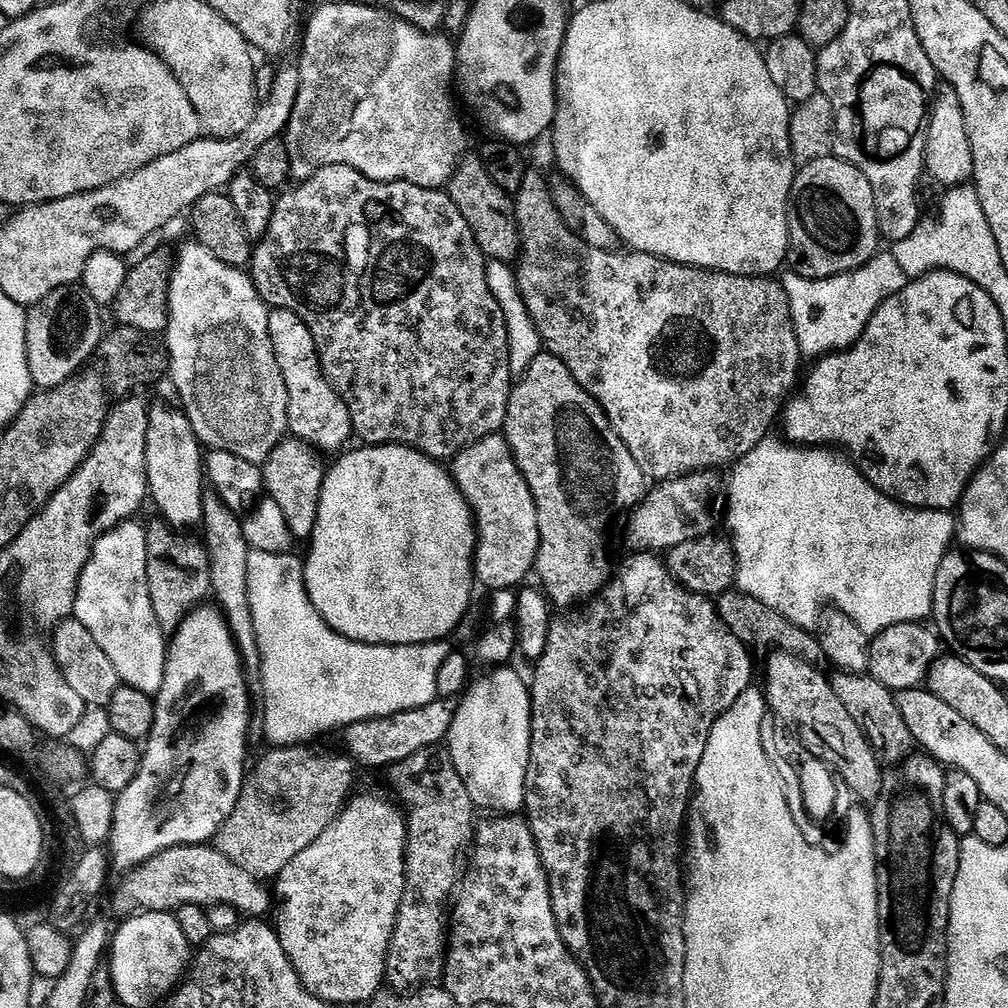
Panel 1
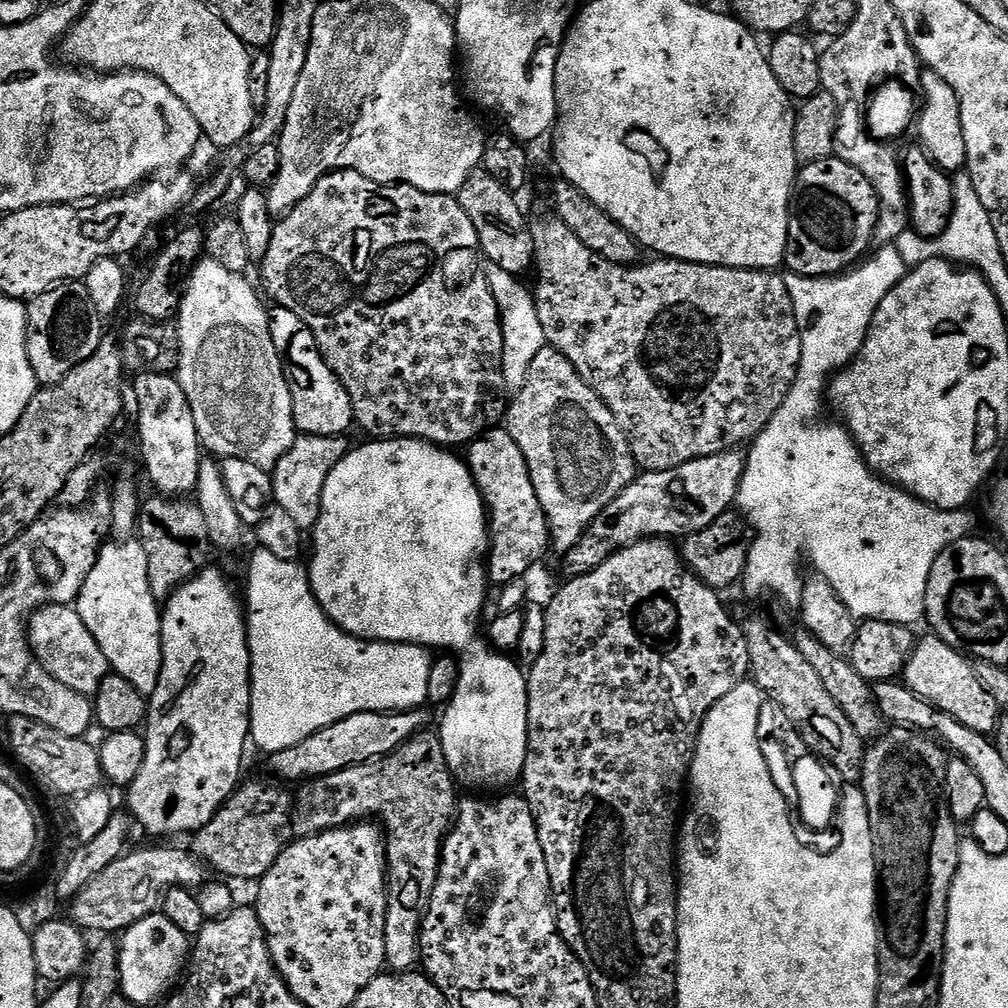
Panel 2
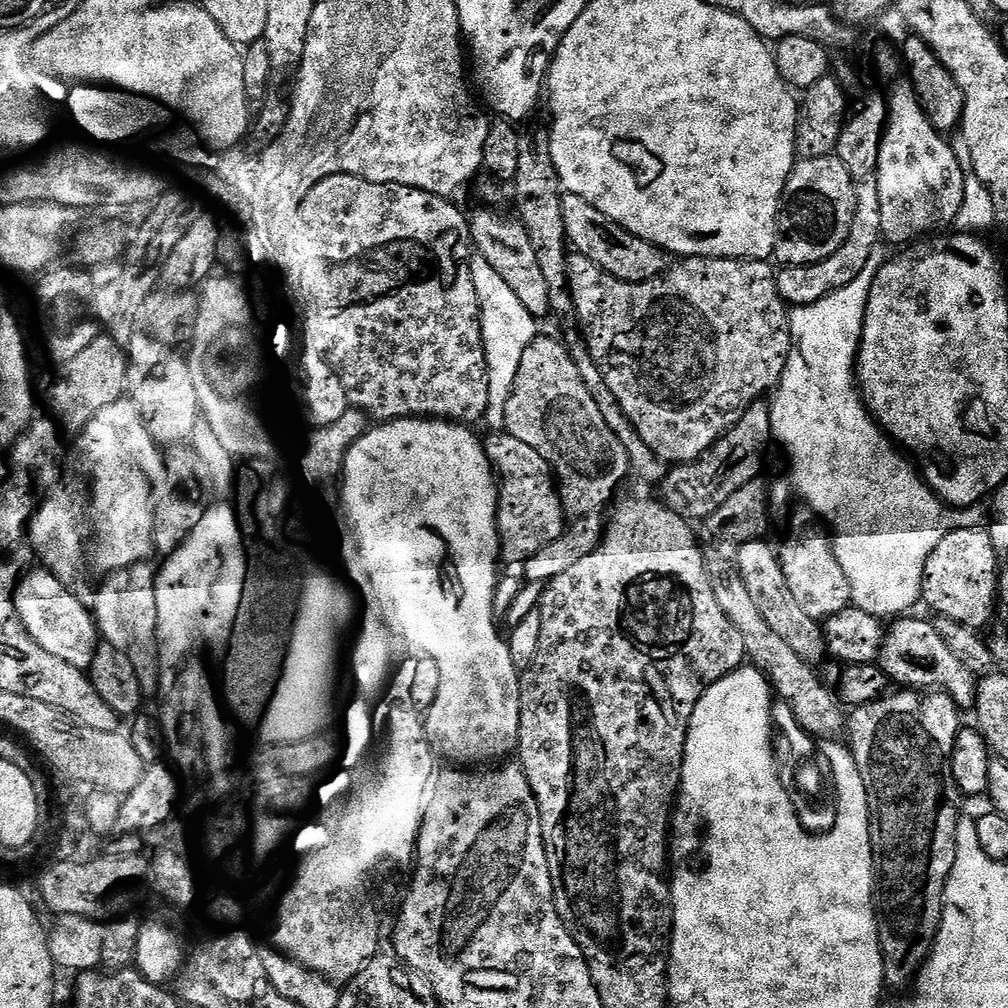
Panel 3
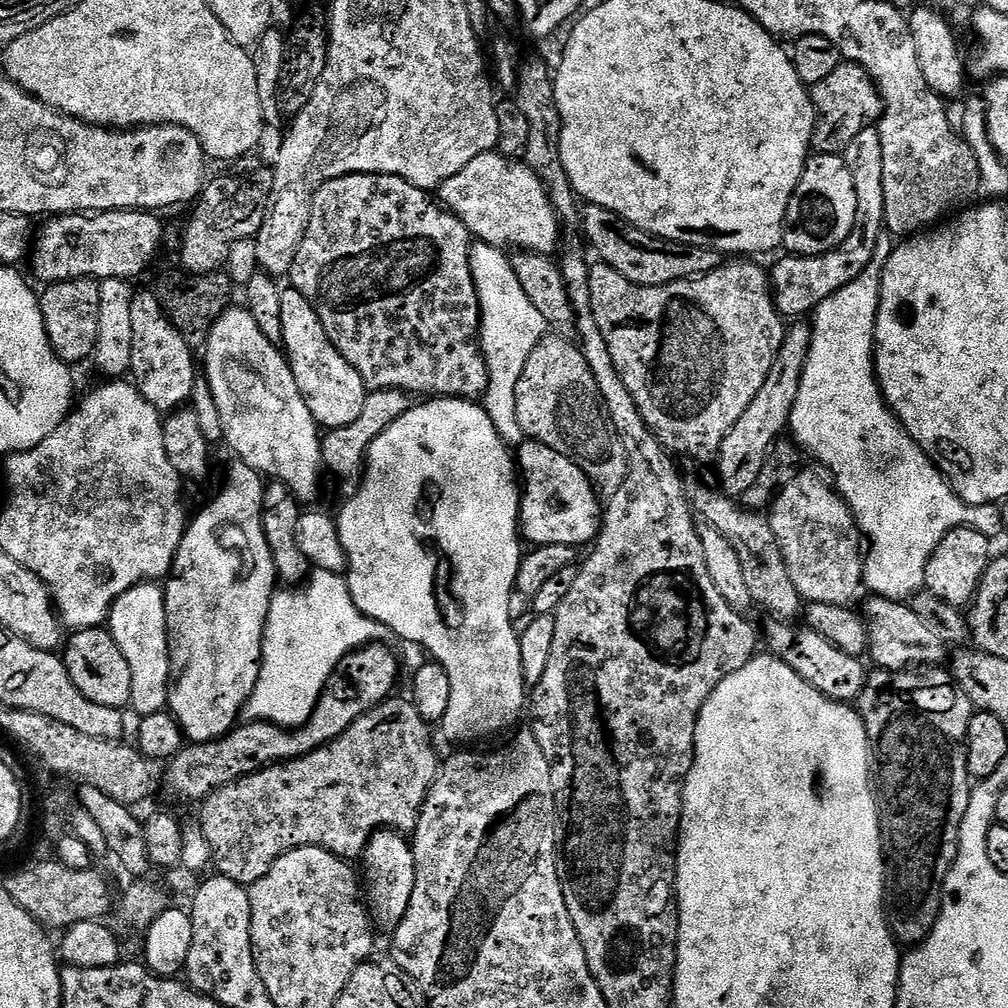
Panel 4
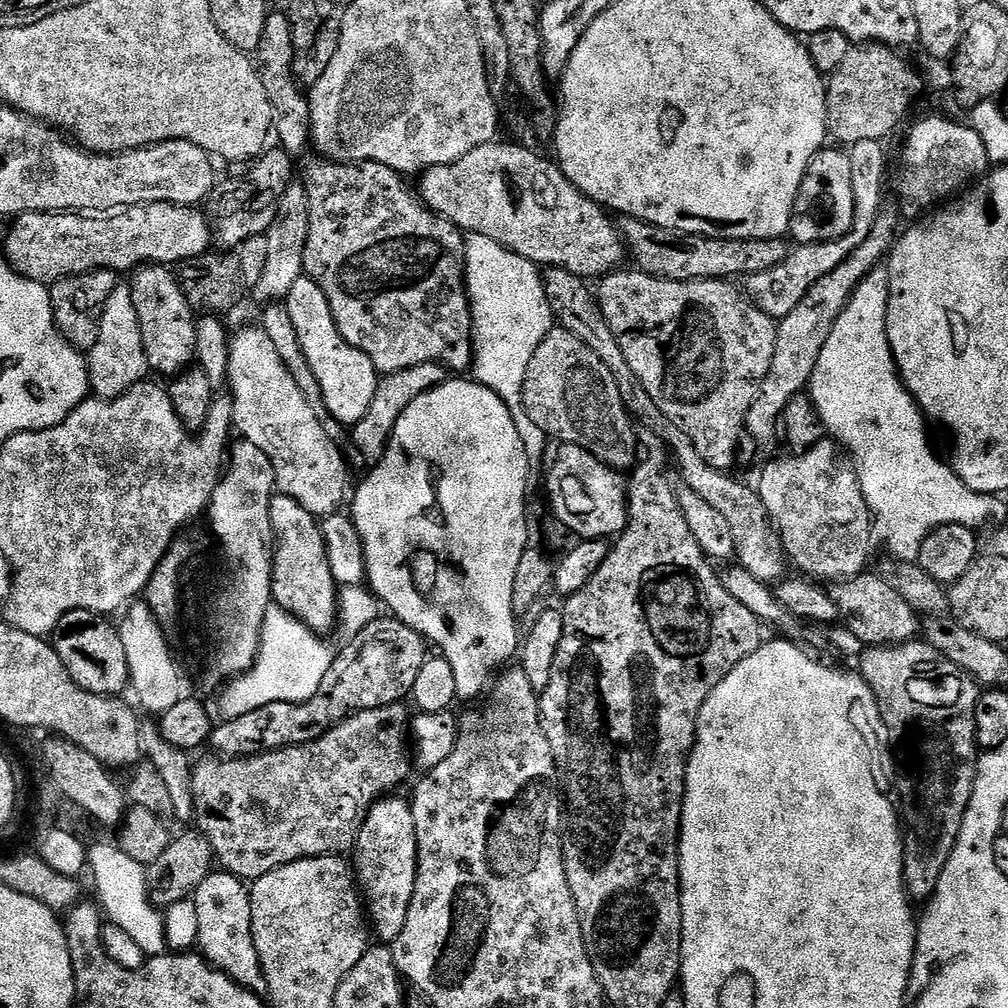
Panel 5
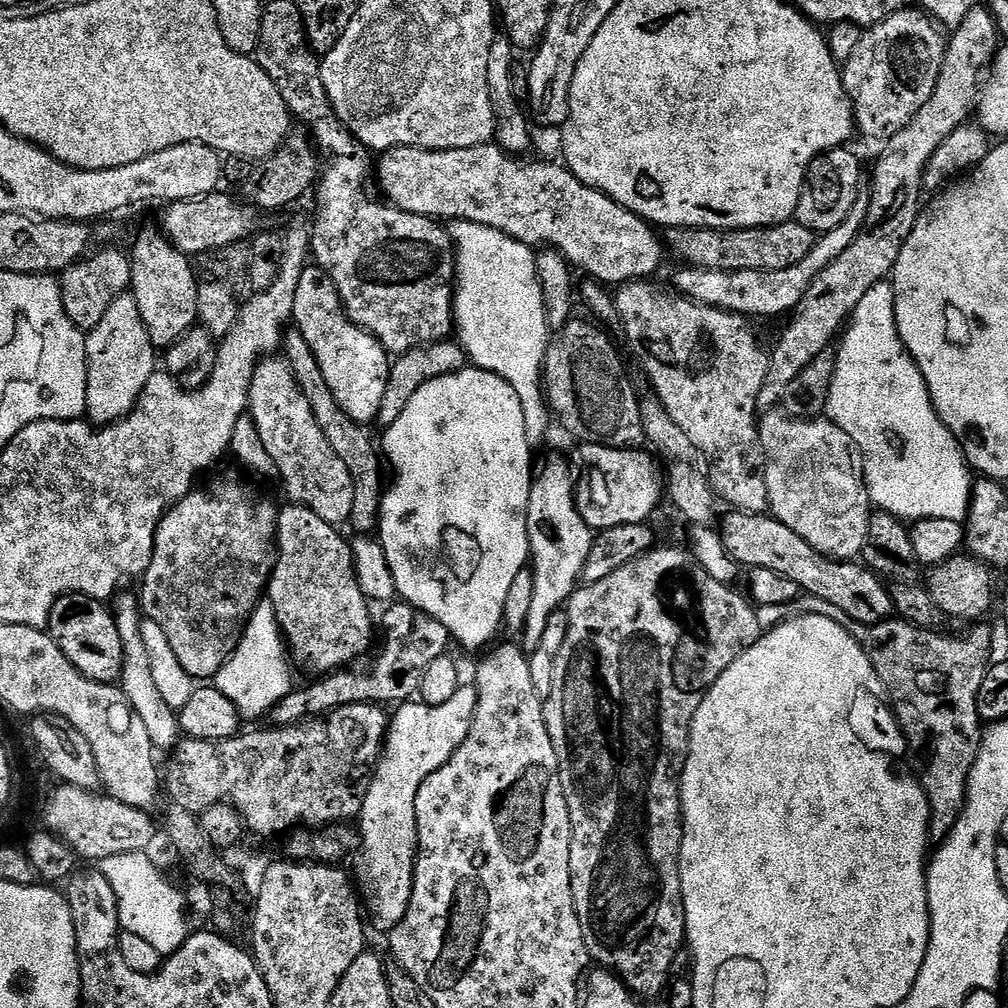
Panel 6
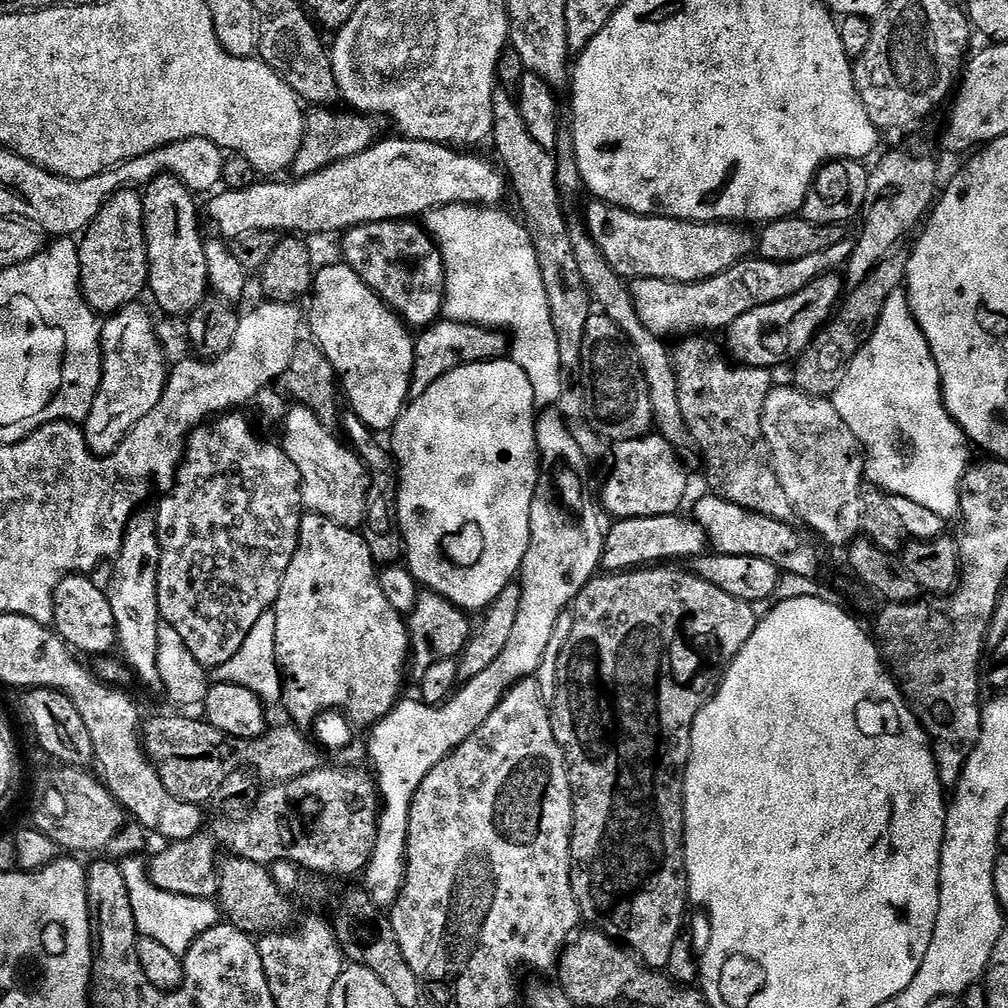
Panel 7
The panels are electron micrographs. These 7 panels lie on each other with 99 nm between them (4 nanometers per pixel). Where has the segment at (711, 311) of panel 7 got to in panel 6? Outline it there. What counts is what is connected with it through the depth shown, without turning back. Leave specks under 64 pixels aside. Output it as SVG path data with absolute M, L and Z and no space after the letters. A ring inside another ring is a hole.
M857 202L854 210L842 222L842 226L834 226L834 230L823 233L817 239L816 245L802 258L802 262L794 262L782 270L759 272L758 270L742 270L741 272L723 272L714 270L708 272L704 268L681 267L681 272L673 278L671 287L693 304L705 304L711 308L721 308L723 312L737 312L739 316L757 318L756 316L787 317L802 302L802 298L810 290L822 270L828 266L846 249L862 230L867 216L867 203Z

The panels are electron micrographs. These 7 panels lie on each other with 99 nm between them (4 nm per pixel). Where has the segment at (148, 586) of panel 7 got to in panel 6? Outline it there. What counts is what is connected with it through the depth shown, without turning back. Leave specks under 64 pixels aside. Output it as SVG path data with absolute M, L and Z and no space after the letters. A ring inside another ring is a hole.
M121 595L114 604L116 625L118 634L122 634L122 650L124 651L124 665L120 671L118 684L124 693L124 698L130 702L130 706L138 714L138 718L142 718L142 723L150 734L148 742L153 749L171 750L182 739L180 717L177 709L166 706L162 694L158 694L158 686L154 683L154 672L150 670L150 660L146 654L146 642L142 642L142 630L140 629L142 609L137 597L135 595L123 596Z

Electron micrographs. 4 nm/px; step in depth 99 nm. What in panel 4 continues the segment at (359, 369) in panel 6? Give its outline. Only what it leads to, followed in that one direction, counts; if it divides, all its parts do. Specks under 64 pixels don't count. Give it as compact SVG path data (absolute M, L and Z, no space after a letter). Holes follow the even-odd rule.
M285 287L282 291L282 336L283 351L302 390L306 406L321 429L331 430L350 426L366 402L369 389L354 366L332 345L322 322L316 313L316 305L296 288Z

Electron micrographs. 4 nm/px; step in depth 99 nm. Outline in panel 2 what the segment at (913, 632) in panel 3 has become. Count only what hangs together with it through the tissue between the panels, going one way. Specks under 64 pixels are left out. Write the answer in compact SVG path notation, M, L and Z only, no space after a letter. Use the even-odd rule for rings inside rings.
M928 634L925 640L921 639L917 643L904 667L902 680L911 692L918 694L918 698L932 704L939 712L950 714L962 722L962 726L970 726L970 730L983 736L991 737L1002 719L1000 705L986 690L986 686L978 682L973 661L961 649L950 647L935 634Z

